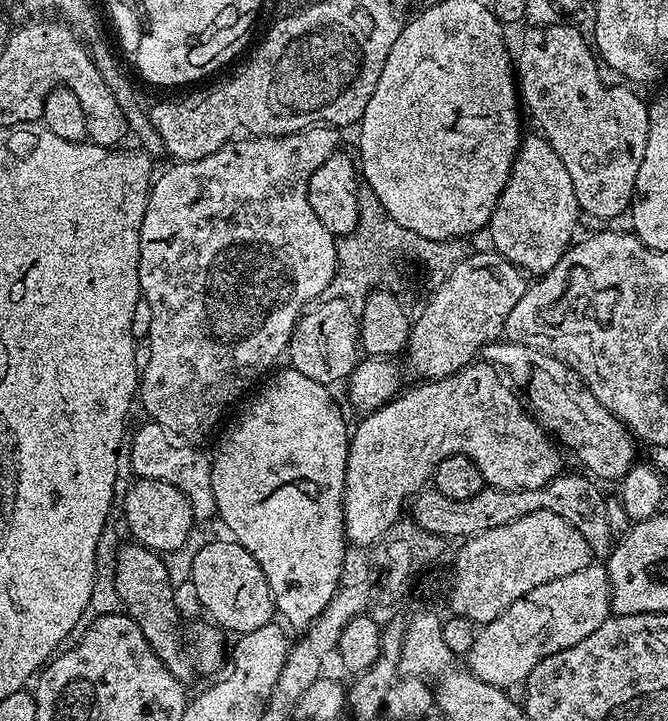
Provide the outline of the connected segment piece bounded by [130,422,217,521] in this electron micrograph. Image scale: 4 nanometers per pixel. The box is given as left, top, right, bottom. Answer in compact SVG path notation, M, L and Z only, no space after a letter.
M144 422L137 432L131 433L130 466L133 477L142 480L161 480L174 486L190 502L190 510L197 521L208 520L217 515L212 489L212 466L209 453L195 448L195 443L177 438L167 428L155 422Z

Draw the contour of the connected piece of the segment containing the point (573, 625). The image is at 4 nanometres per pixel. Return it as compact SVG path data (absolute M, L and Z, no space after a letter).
M589 562L582 570L566 574L566 578L542 582L542 586L530 590L525 596L519 596L509 608L498 614L498 618L483 625L466 657L470 671L487 684L508 690L511 689L511 684L523 685L534 666L542 662L542 658L570 650L570 646L578 646L582 638L590 638L590 634L594 634L594 630L598 630L598 626L602 626L602 622L606 622L612 612L612 583L608 581L608 570L603 563L596 563Z

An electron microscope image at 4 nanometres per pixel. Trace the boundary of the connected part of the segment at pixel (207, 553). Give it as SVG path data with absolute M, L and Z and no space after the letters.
M212 540L204 544L192 556L192 588L196 591L196 600L209 612L211 623L219 626L225 633L243 634L250 630L258 630L258 626L273 623L277 615L276 603L270 590L270 582L266 574L262 574L262 566L254 562L254 554L246 550L235 540Z

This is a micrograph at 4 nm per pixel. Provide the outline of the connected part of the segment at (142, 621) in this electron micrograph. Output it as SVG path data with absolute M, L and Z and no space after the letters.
M125 542L117 550L114 586L117 588L123 611L146 634L150 650L181 682L197 675L196 665L186 651L186 636L180 633L180 608L176 605L176 592L172 589L172 576L163 564L161 553L152 552L142 544Z

